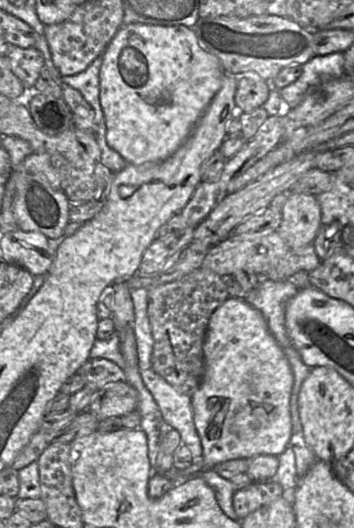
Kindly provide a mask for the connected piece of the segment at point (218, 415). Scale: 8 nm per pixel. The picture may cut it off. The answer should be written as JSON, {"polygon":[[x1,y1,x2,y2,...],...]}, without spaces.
{"polygon":[[229,297,210,316,203,353,203,379,191,395,194,424,202,444,201,467,212,469,231,459,250,458,254,455,279,456,283,453,292,435,290,398,294,375,263,314,245,299]]}

